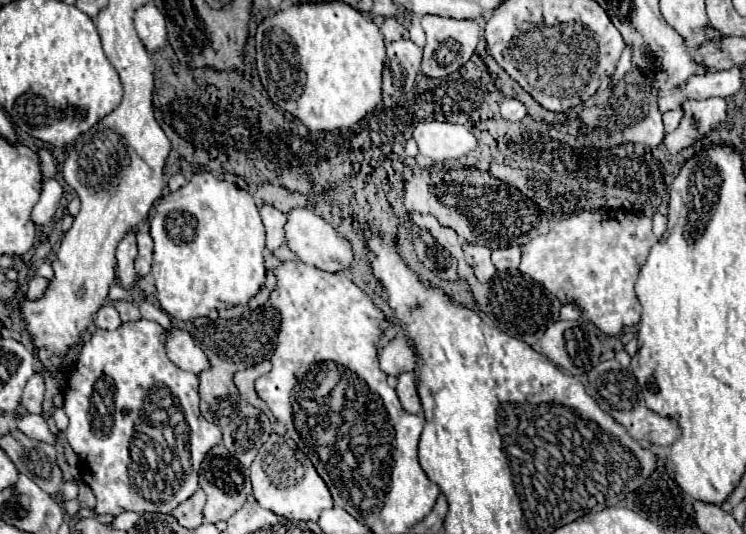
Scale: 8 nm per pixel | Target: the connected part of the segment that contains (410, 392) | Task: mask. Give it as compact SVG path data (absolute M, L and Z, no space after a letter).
M414 371L398 375L396 393L398 393L402 407L408 413L420 413L422 411L422 403L420 403L420 395L418 395L418 375Z

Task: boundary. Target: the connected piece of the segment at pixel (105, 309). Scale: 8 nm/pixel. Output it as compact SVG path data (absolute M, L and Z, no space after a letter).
M108 303L108 305L102 305L100 311L96 313L96 325L98 325L100 329L110 329L110 331L114 331L114 329L120 329L120 327L122 327L122 321L120 321L118 311Z

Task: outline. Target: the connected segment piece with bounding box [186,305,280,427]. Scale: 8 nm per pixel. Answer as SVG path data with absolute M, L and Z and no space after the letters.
M262 305L262 309L248 309L238 319L216 319L208 321L206 317L194 319L186 325L188 333L194 337L194 343L202 347L202 351L210 359L210 371L202 371L200 375L200 411L218 427L228 425L234 419L234 413L240 411L240 393L232 381L234 373L240 369L254 367L256 363L270 359L276 343L278 343L278 329L280 329L280 315L272 305Z

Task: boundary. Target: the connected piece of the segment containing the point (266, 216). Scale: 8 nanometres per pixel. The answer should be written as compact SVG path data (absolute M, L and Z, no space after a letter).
M264 205L260 207L260 215L266 227L266 247L270 251L276 251L278 247L286 245L286 237L284 237L284 225L286 225L286 215L280 213L278 209L274 209L272 205Z

